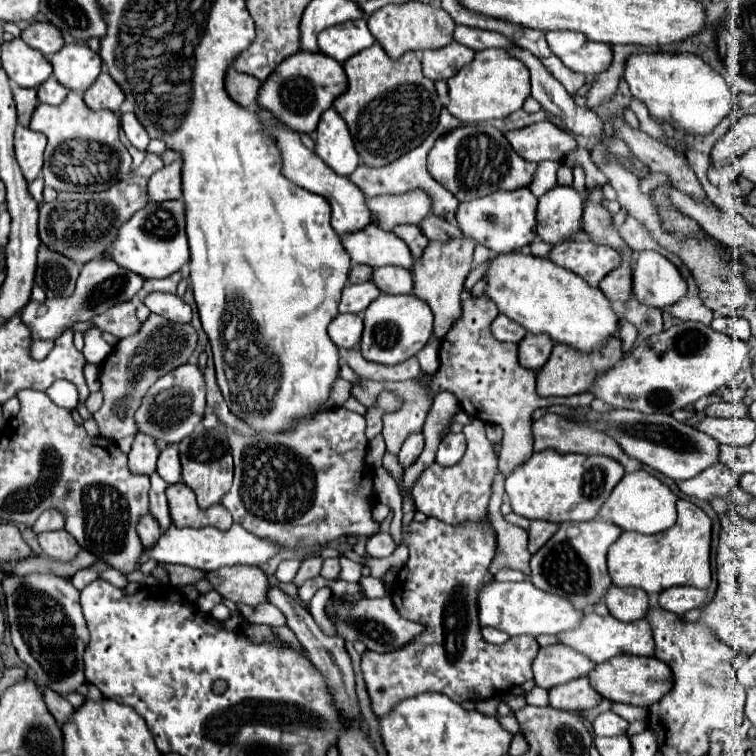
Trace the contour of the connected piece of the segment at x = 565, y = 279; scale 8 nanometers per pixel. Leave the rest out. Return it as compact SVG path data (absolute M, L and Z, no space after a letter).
M524 251L494 255L484 273L484 281L484 293L496 303L500 313L530 333L548 333L554 343L566 343L588 353L600 349L604 341L618 333L618 317L604 293L544 257L534 257Z

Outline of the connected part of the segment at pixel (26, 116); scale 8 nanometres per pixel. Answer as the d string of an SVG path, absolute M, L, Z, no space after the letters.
M12 85L12 95L16 101L16 111L18 111L18 123L22 127L28 127L30 117L38 105L38 97L36 97L36 89L22 89L18 85Z

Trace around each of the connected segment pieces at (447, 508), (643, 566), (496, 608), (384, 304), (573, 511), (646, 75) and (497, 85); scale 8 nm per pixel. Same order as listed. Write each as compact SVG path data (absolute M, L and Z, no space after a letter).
M476 419L468 423L468 451L456 465L442 467L438 463L432 463L422 473L422 477L416 481L412 489L412 501L416 511L436 517L448 525L464 525L468 521L490 523L488 501L492 495L494 477L498 473L498 455L486 437L484 425L484 421Z
M679 499L677 521L670 529L656 535L624 531L608 551L608 573L616 587L638 587L646 593L660 593L674 585L692 585L706 589L712 579L710 571L710 529L708 515L694 503Z
M490 581L478 591L478 621L480 627L494 627L498 631L512 635L556 635L560 631L574 629L580 623L580 617L584 613L576 613L572 609L572 603L554 597L550 593L544 593L536 589L530 581L522 583L500 583L500 581Z
M380 295L364 311L364 335L360 341L362 355L368 361L396 365L416 355L432 337L432 311L416 295Z
M544 449L514 469L514 473L506 479L506 493L514 513L522 517L556 523L590 521L596 517L602 503L610 497L622 475L622 465L610 457L584 457L580 453Z
M632 53L626 61L624 79L632 95L646 103L646 107L650 109L650 115L662 121L672 121L676 131L704 135L712 131L734 107L734 93L732 89L728 89L728 83L724 81L724 77L720 77L720 73L712 71L708 63L700 61L700 57L692 53Z
M484 49L478 51L474 61L460 69L456 77L448 79L450 103L448 111L464 123L478 123L490 119L504 119L510 113L522 109L524 101L530 97L530 73L524 63L508 57L504 49Z

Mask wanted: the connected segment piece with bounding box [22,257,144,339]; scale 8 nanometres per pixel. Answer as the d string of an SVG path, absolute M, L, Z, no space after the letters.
M98 257L98 259L92 259L82 265L82 271L80 271L80 277L76 283L76 291L70 297L54 297L54 299L46 299L42 303L30 301L22 311L22 319L32 329L34 339L56 339L66 329L70 329L74 323L92 321L92 317L96 313L104 313L104 309L108 309L120 301L134 299L138 289L142 287L142 283L144 283L142 277L136 277L134 273L120 269L114 261L108 261L106 257Z

